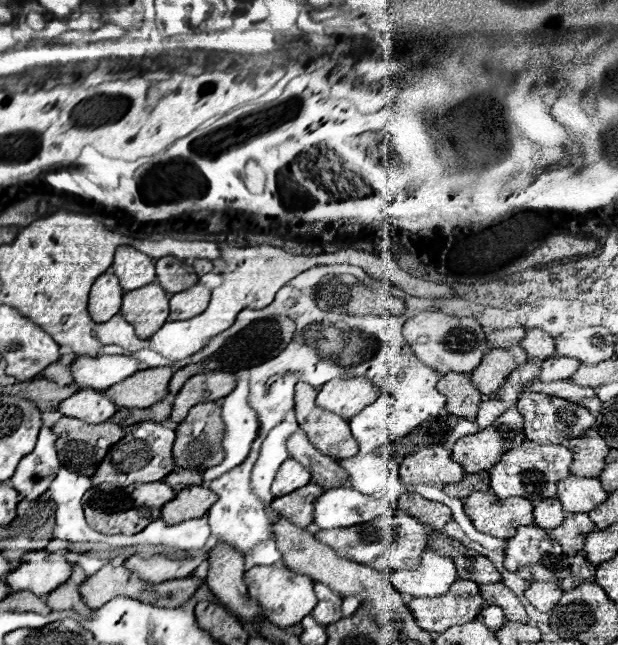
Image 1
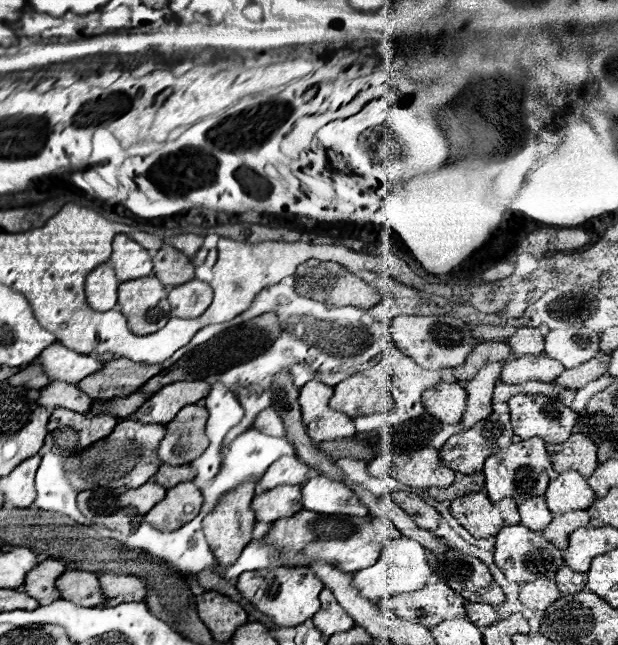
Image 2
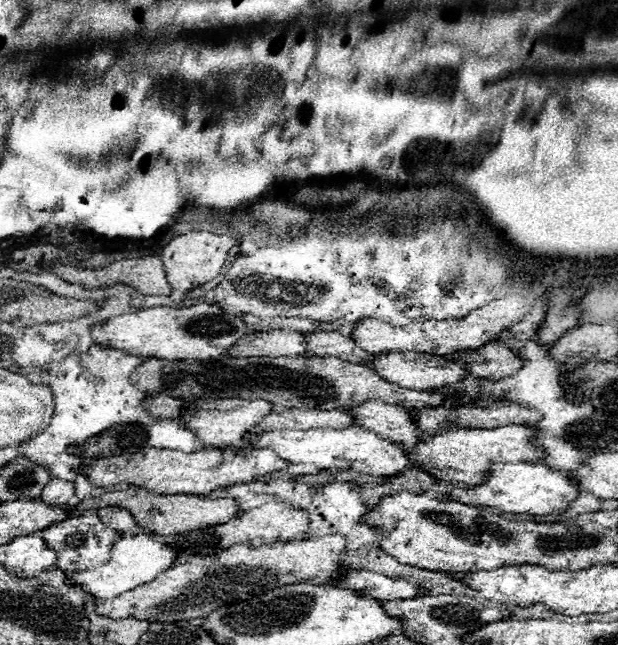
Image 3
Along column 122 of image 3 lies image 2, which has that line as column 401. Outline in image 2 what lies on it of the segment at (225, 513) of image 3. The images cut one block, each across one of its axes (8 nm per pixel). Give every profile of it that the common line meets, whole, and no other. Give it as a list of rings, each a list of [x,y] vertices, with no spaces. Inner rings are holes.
[[[392,492],[390,498],[420,526],[422,530],[434,530],[440,522],[440,514],[428,502],[412,492]]]

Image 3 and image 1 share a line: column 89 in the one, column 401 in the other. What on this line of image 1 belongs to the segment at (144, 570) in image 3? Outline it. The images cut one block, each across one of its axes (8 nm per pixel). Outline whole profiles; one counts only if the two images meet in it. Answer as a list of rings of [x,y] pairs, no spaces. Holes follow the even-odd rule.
[[[428,550],[422,554],[422,562],[414,570],[398,570],[388,576],[388,582],[400,592],[412,598],[418,596],[444,596],[456,582],[458,572],[450,556],[438,556]]]

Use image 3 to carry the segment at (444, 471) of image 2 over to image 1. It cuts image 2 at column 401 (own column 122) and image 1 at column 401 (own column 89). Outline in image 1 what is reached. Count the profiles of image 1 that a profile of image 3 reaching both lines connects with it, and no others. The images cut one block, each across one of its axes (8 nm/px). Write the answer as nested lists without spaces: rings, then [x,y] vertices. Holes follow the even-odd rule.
[[[442,446],[422,448],[416,454],[410,454],[400,464],[400,478],[406,484],[438,484],[446,486],[448,482],[460,482],[464,470],[460,464],[452,462],[450,450]]]

